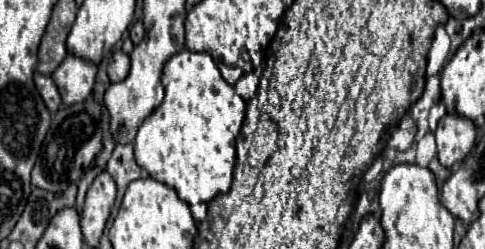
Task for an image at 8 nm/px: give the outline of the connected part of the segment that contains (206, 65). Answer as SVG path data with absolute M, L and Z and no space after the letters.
M181 50L175 56L171 56L163 68L163 88L165 100L161 102L159 108L153 110L149 118L145 118L133 142L135 160L143 170L149 172L151 178L173 188L179 194L179 198L185 200L187 204L211 202L217 194L225 194L231 188L235 164L235 140L243 124L245 102L235 92L235 88L223 80L217 64L207 52Z

